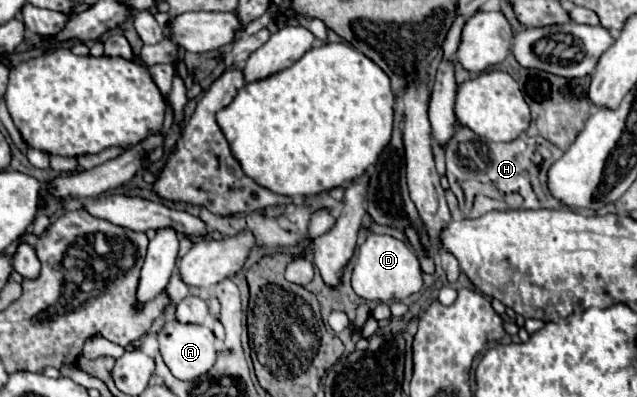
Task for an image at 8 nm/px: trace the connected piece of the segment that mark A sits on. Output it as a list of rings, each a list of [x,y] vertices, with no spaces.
[[[178,320],[166,322],[158,332],[158,344],[166,366],[180,380],[196,380],[198,376],[202,376],[202,372],[208,372],[216,360],[214,334],[208,326],[202,324],[182,324]]]

